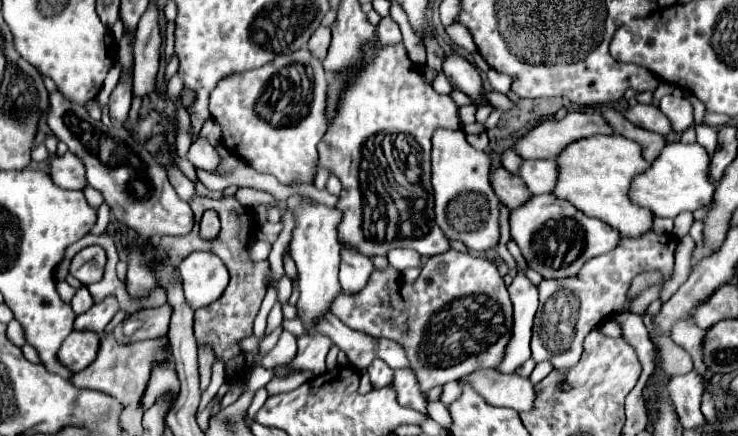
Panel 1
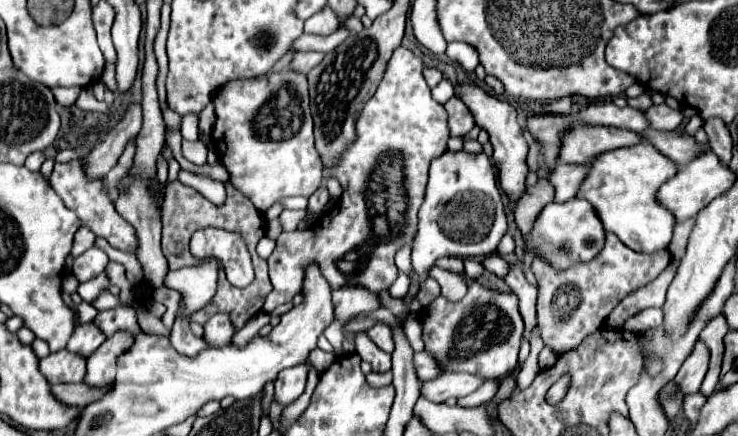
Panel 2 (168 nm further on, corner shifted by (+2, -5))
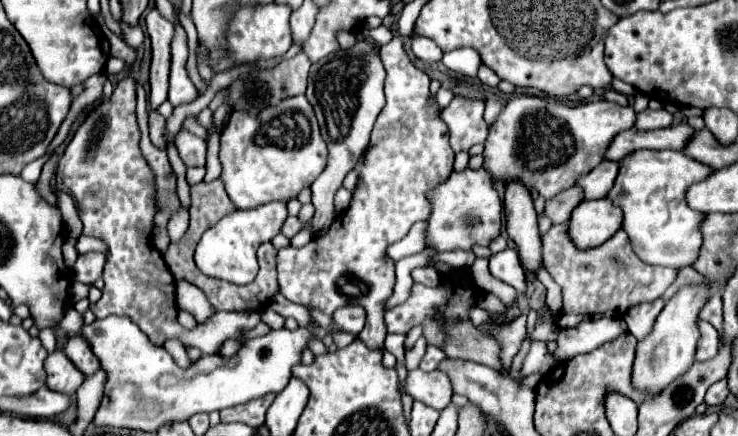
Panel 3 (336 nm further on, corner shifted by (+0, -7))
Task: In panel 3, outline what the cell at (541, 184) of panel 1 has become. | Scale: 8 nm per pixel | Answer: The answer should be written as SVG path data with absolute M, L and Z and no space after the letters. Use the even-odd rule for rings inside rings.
M604 160L588 176L584 176L584 180L580 180L578 186L584 188L588 200L592 200L592 198L606 198L606 194L614 186L618 170L620 170L620 162Z

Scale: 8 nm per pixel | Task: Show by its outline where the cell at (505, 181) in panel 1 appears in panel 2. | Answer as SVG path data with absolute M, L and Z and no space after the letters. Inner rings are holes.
M538 178L538 182L532 186L526 188L526 192L514 202L514 218L516 218L516 224L522 234L526 234L534 222L534 216L540 214L542 206L546 206L546 202L552 202L554 194L550 190L550 184L546 182L546 178Z

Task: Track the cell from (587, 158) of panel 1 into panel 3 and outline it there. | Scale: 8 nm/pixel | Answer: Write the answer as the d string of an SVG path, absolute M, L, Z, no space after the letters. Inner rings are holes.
M640 150L620 162L620 174L608 198L624 210L624 230L632 236L632 246L648 264L670 268L692 266L702 246L700 224L706 214L686 204L686 190L708 178L712 168L678 150Z

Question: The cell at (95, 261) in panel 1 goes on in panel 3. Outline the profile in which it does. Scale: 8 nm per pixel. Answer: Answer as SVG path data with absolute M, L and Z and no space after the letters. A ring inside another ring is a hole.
M88 252L88 254L80 254L76 264L72 266L72 276L78 282L84 284L94 284L100 276L102 276L102 268L104 268L104 260L106 256L100 252Z

